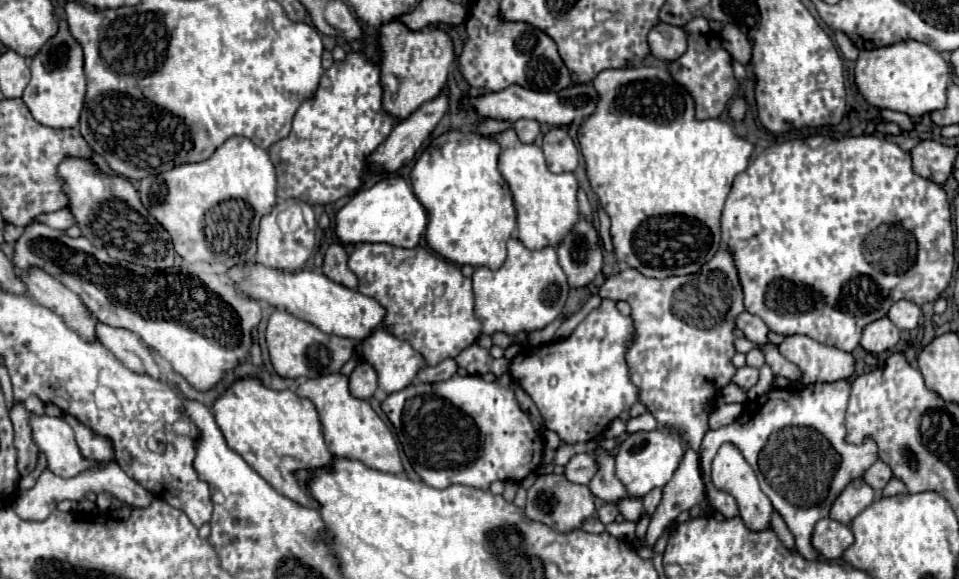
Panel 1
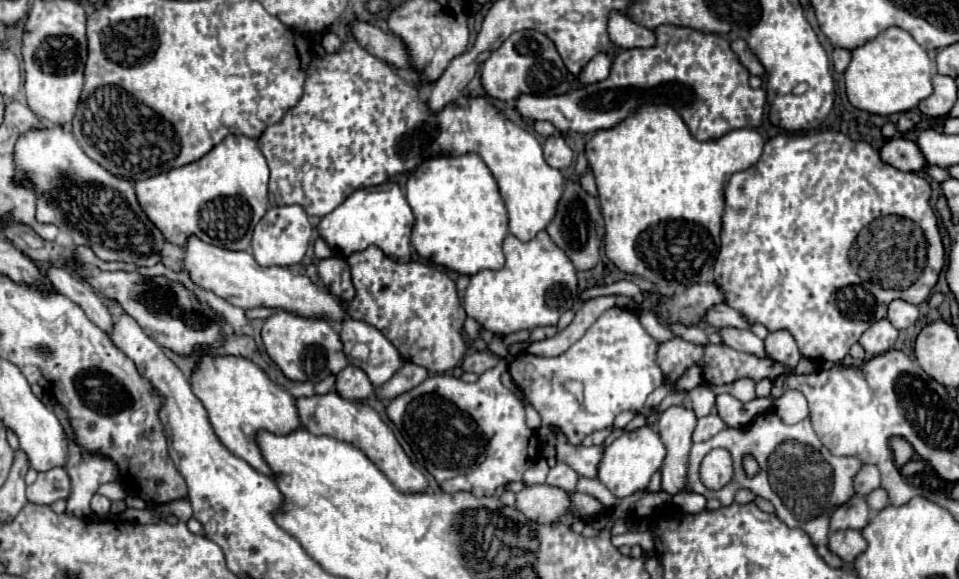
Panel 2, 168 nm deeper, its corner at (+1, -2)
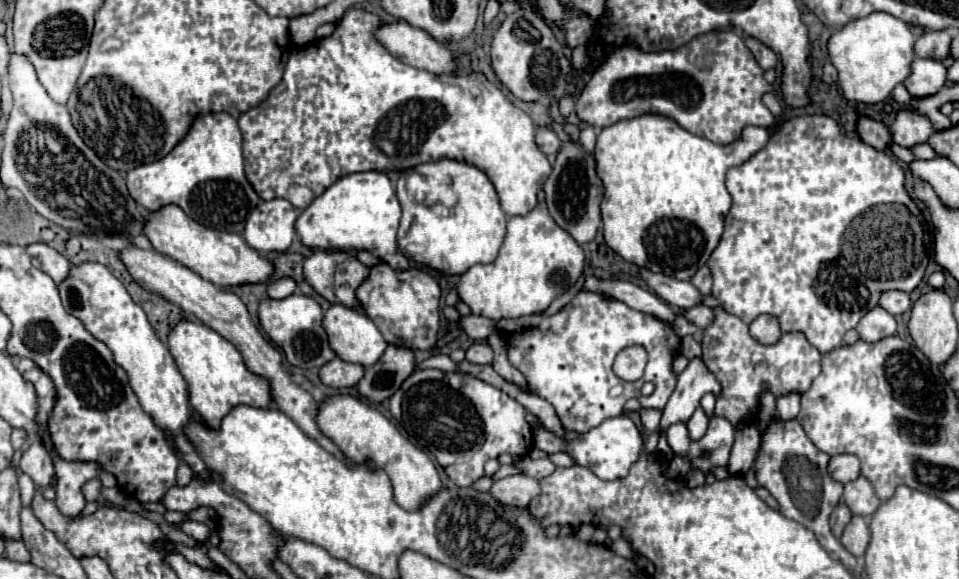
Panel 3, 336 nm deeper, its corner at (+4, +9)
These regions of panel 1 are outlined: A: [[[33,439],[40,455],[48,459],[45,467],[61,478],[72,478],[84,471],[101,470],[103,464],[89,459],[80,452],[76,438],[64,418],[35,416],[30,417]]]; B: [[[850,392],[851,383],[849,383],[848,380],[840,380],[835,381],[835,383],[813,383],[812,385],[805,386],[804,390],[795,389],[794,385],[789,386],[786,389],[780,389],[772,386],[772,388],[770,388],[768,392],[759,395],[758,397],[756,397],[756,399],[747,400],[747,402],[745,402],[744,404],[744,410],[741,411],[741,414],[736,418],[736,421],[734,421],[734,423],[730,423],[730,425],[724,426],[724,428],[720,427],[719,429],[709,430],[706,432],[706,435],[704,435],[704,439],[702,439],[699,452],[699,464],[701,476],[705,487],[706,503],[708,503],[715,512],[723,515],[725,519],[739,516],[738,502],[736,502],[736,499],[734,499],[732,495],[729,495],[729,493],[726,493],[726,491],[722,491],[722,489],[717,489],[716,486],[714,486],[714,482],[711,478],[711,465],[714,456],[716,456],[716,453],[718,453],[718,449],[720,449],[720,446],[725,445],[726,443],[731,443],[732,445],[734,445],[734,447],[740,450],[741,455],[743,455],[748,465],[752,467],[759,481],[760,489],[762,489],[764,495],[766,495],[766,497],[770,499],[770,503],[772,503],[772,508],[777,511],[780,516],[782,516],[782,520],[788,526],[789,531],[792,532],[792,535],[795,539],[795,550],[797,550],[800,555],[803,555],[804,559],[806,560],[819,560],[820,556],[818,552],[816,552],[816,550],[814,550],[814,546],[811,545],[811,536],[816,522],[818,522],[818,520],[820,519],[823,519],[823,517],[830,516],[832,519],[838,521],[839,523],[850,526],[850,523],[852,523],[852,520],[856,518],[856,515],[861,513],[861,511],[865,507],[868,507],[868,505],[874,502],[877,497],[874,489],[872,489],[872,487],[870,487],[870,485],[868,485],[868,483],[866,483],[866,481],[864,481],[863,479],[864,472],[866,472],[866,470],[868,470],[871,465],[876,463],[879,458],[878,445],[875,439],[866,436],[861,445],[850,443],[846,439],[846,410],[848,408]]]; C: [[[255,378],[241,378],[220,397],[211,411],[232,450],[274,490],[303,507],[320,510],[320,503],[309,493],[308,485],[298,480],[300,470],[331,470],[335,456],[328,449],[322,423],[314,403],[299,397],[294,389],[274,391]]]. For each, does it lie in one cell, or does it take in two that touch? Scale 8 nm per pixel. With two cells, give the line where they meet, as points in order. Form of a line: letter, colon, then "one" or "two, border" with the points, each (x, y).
A: one
B: two, border (862, 477), (857, 476), (854, 478), (835, 497), (829, 508), (829, 515)
C: one

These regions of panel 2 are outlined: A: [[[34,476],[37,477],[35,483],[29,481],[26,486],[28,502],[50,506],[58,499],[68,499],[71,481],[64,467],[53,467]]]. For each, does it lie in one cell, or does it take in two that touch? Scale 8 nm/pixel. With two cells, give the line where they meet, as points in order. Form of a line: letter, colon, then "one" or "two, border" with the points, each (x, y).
A: one

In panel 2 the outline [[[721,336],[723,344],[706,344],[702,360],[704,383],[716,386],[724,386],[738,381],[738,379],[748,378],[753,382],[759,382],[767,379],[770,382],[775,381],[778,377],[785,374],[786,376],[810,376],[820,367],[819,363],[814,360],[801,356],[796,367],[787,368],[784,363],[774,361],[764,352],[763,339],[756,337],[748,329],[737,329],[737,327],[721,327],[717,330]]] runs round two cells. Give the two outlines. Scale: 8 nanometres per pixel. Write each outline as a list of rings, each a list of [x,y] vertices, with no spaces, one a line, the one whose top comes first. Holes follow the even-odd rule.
[[[721,327],[717,330],[721,336],[721,341],[724,345],[735,349],[736,351],[743,351],[751,353],[756,357],[768,357],[764,352],[763,339],[756,337],[748,329],[737,329],[737,327]]]
[[[706,344],[706,346],[704,346],[701,366],[703,368],[704,383],[709,383],[716,386],[729,385],[734,381],[738,381],[738,379],[743,378],[751,379],[753,382],[759,382],[762,379],[767,379],[770,382],[773,382],[783,374],[786,376],[810,376],[810,373],[815,373],[815,371],[817,371],[820,367],[819,363],[814,362],[814,360],[801,356],[796,367],[788,369],[784,363],[774,361],[773,359],[770,359],[770,357],[756,357],[751,353],[736,351],[735,349],[732,349],[724,344]]]

